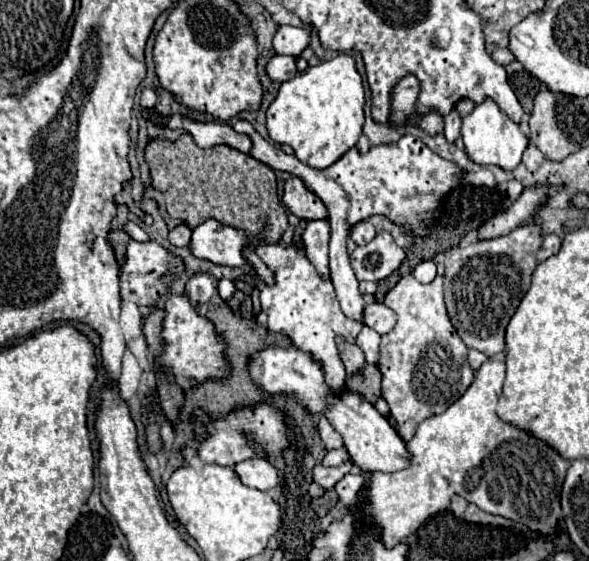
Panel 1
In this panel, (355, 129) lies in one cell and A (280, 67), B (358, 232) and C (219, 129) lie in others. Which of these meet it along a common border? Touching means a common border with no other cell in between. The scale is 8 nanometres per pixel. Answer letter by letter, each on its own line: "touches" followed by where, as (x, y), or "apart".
A: touches (288, 80)
B: apart
C: apart

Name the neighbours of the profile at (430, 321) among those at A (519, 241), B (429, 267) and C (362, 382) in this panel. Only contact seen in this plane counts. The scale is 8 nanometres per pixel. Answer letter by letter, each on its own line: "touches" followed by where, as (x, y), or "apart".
A: touches (449, 316)
B: touches (422, 282)
C: touches (381, 378)

